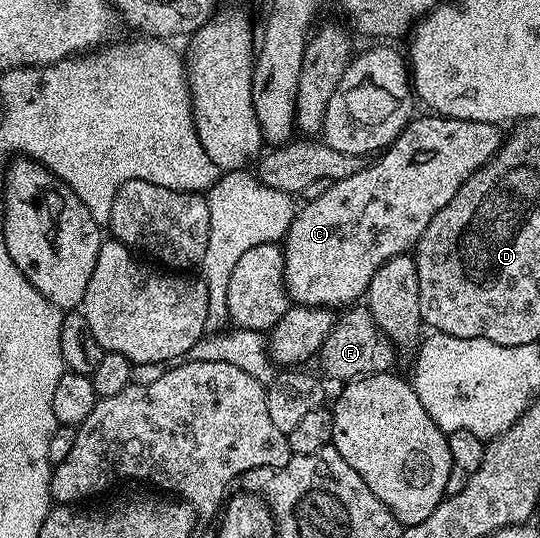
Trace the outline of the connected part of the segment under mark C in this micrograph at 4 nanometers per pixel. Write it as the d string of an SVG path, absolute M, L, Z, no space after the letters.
M426 114L420 119L419 116L412 118L391 146L376 158L380 158L376 163L368 162L367 167L361 169L361 173L353 173L353 177L334 180L322 188L324 191L312 203L298 208L281 243L287 294L292 304L332 309L347 309L358 304L367 294L373 273L377 273L389 257L408 254L425 229L429 229L429 221L453 201L453 193L457 193L477 169L485 166L503 144L504 132L499 132L502 130L496 124Z

